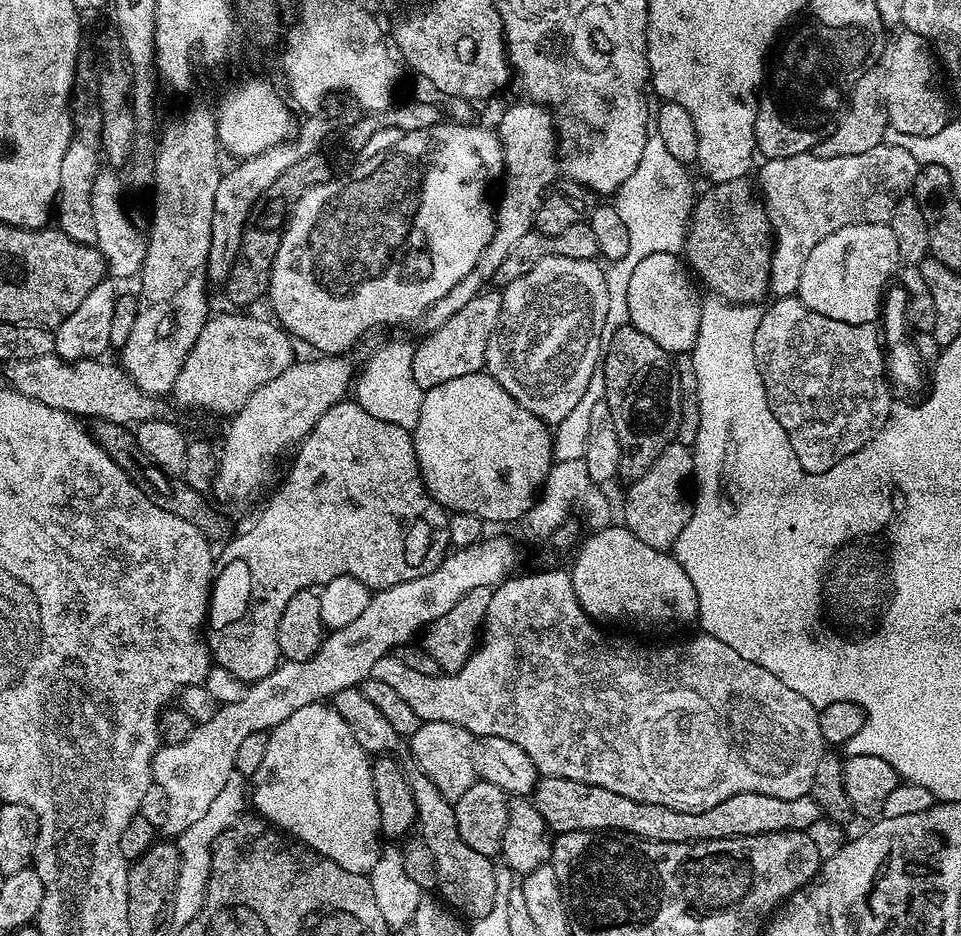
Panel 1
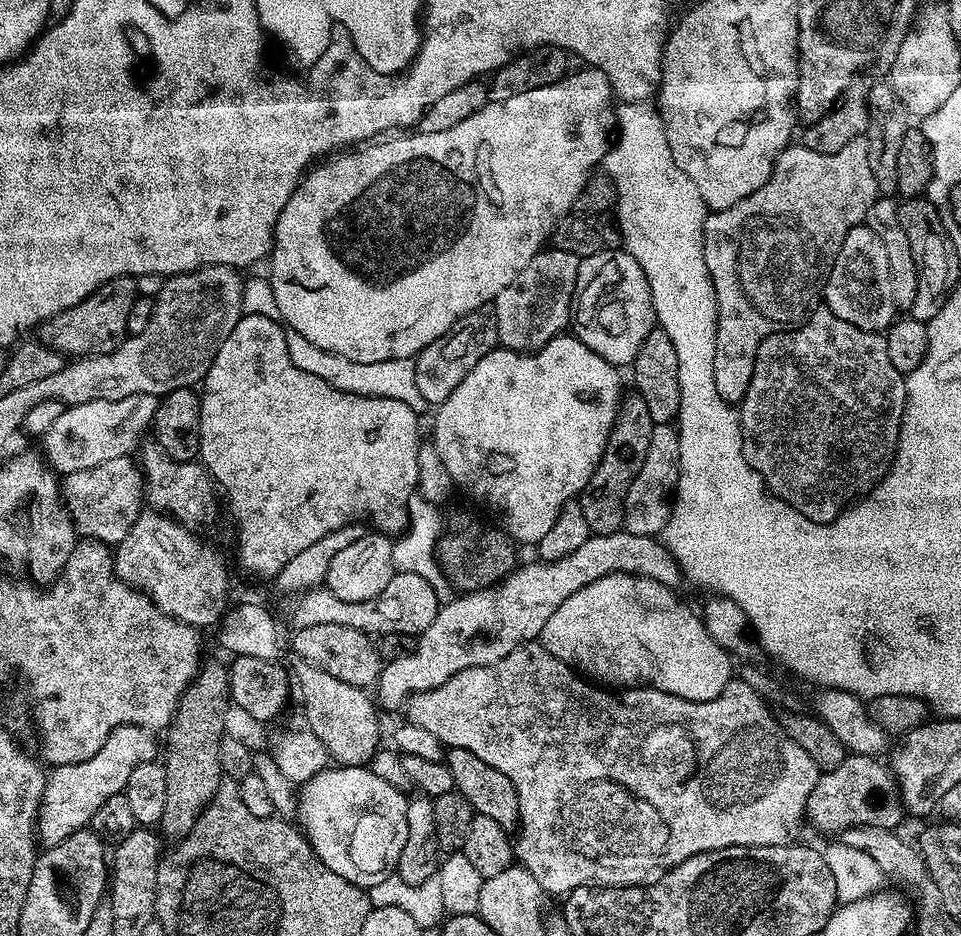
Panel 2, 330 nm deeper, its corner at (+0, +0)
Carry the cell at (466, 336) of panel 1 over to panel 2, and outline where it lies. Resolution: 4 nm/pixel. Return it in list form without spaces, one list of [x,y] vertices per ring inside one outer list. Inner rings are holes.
[[[481,310],[466,314],[466,318],[459,320],[453,328],[442,338],[430,342],[420,351],[419,356],[415,357],[416,369],[414,370],[414,382],[418,382],[418,390],[422,398],[426,398],[429,406],[439,406],[454,394],[454,386],[486,358],[492,349],[498,344],[498,330],[496,329],[496,318],[491,311]]]

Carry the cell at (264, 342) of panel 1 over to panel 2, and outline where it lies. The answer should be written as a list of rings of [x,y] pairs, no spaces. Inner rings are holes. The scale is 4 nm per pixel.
[[[130,394],[126,398],[117,400],[91,400],[65,407],[64,413],[54,422],[54,426],[46,434],[48,440],[47,459],[53,460],[55,471],[60,474],[77,472],[78,470],[90,470],[90,466],[98,466],[110,458],[122,458],[132,456],[141,443],[140,435],[146,433],[152,427],[152,420],[156,417],[157,397],[150,394]]]

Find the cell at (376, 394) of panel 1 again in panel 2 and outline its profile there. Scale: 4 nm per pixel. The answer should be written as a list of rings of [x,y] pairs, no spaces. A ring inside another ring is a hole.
[[[300,340],[298,346],[300,347],[300,356],[298,352],[298,359],[296,360],[298,370],[306,370],[306,374],[314,374],[314,378],[322,378],[322,382],[326,382],[338,390],[349,392],[350,394],[358,394],[359,396],[398,398],[398,402],[406,402],[406,406],[417,410],[424,410],[429,407],[426,398],[422,398],[422,394],[418,390],[418,382],[414,382],[415,359],[407,360],[406,358],[398,358],[390,362],[370,362],[369,364],[363,364],[362,362],[350,362],[350,358],[342,358],[338,354],[322,350],[318,346],[314,346],[314,342]]]

